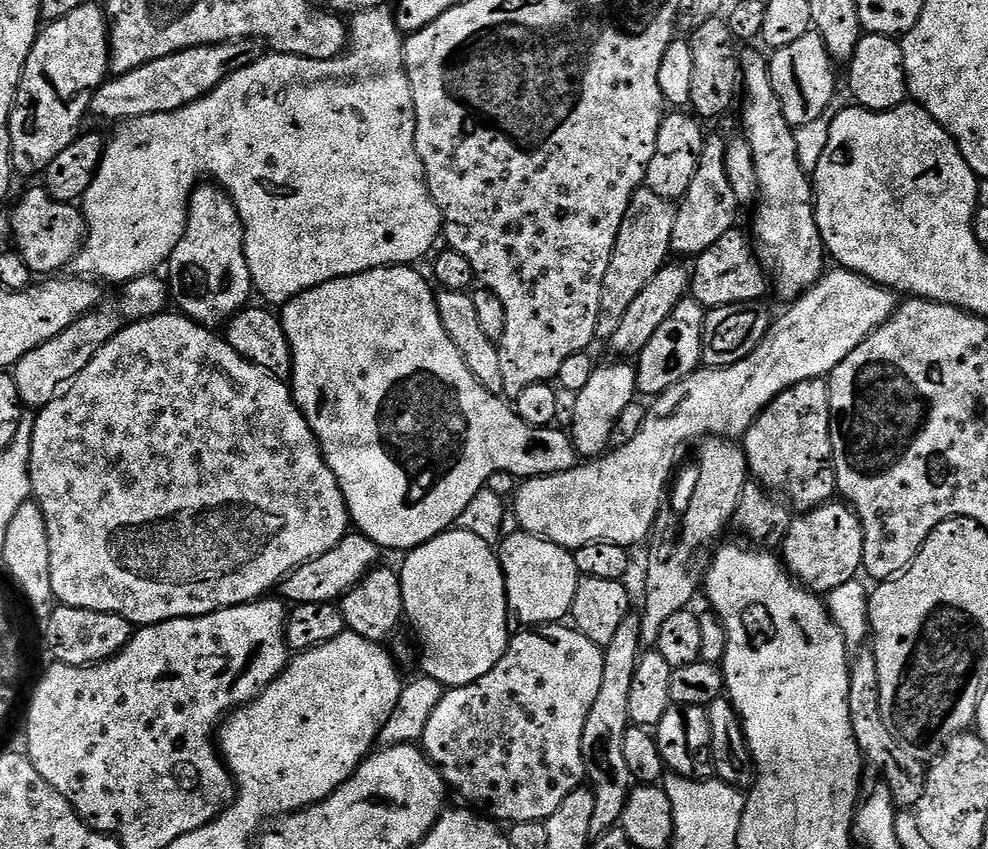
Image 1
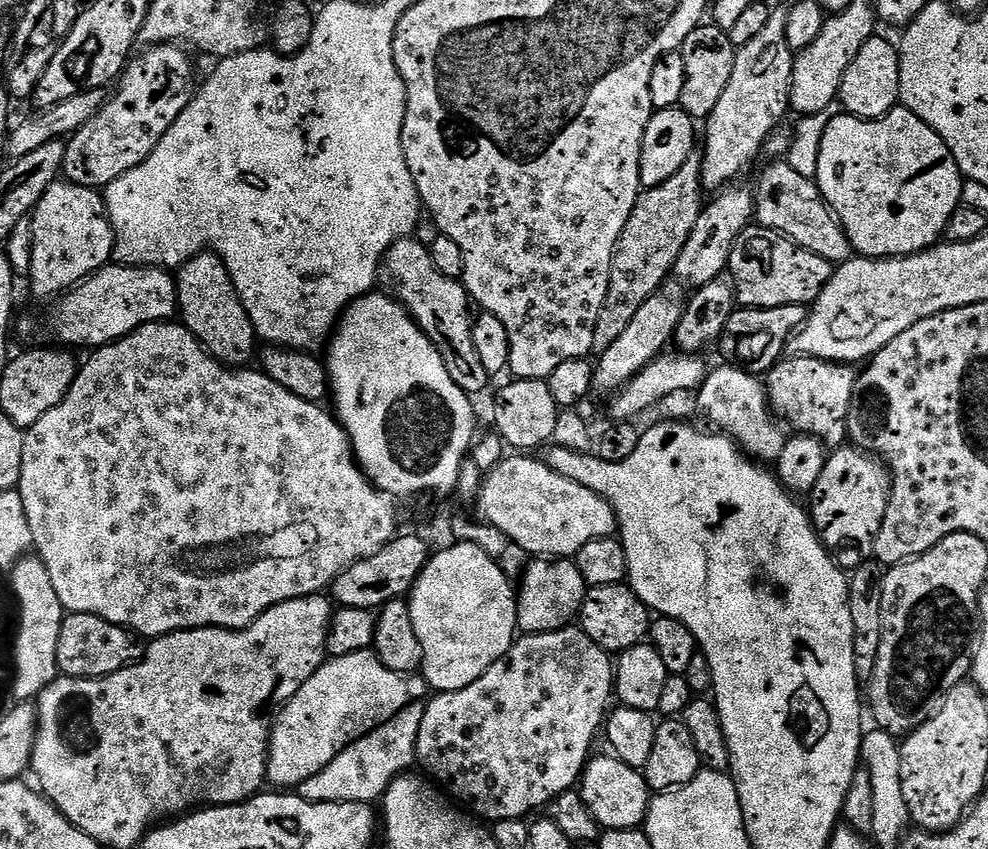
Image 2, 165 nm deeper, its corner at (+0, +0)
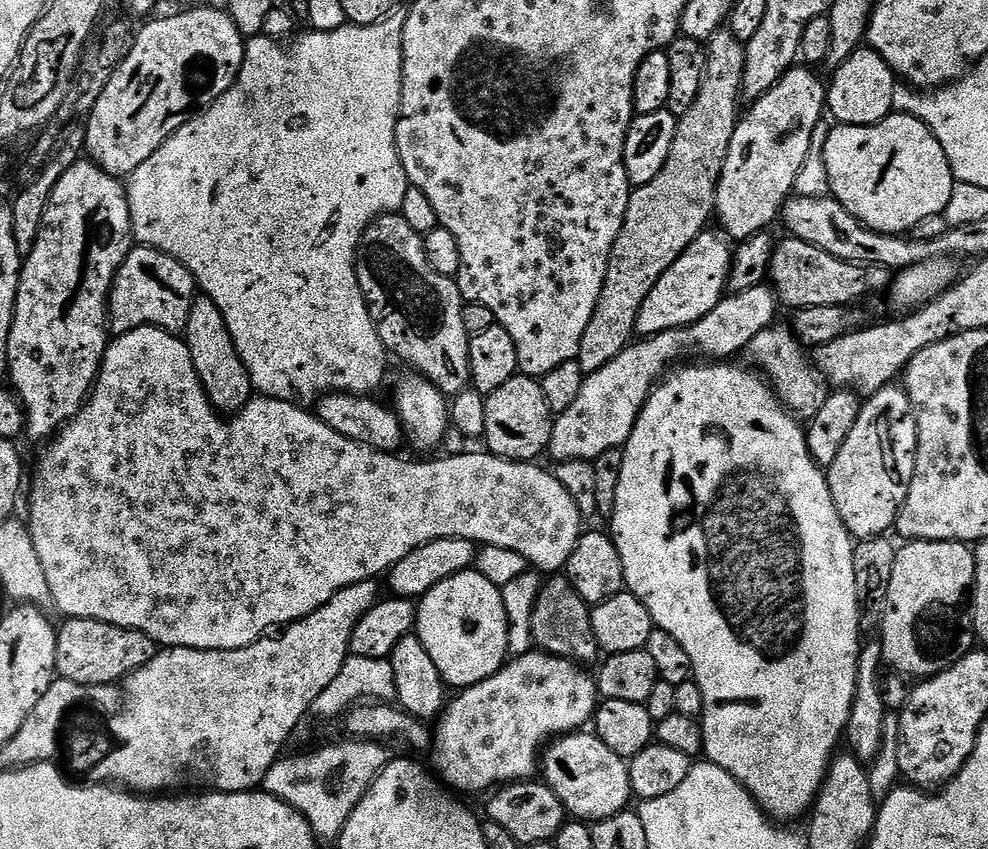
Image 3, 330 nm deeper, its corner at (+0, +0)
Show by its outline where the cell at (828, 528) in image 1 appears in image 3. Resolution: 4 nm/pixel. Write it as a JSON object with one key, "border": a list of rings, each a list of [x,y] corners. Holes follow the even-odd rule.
{"border":[[[900,386],[878,390],[863,401],[858,422],[854,422],[854,430],[850,430],[850,438],[846,438],[842,450],[838,450],[838,458],[834,458],[834,462],[826,470],[830,498],[834,498],[834,506],[838,506],[838,518],[842,518],[853,541],[869,540],[895,529],[898,514],[904,509],[906,494],[910,494],[915,465],[916,415],[912,412],[908,393]]]}

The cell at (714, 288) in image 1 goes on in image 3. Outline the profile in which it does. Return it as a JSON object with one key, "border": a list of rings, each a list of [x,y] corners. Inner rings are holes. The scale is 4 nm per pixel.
{"border":[[[784,238],[777,243],[772,252],[772,261],[768,267],[767,279],[774,289],[777,301],[791,310],[809,308],[810,306],[834,306],[843,308],[852,306],[855,300],[876,292],[887,285],[890,280],[889,269],[881,264],[855,264],[842,258],[834,258],[834,254],[826,254],[826,250],[818,250],[810,242],[802,242],[795,238]]]}

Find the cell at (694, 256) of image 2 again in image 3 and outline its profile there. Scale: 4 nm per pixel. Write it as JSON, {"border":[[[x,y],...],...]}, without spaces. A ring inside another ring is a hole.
{"border":[[[793,66],[785,76],[773,86],[762,98],[751,101],[752,108],[741,115],[734,134],[730,138],[730,150],[726,154],[726,162],[722,166],[722,174],[716,191],[715,219],[720,219],[719,227],[725,236],[739,242],[754,234],[771,229],[783,213],[788,197],[796,191],[798,170],[802,170],[802,162],[806,162],[806,154],[810,150],[810,138],[814,134],[814,126],[826,112],[826,88],[808,66]]]}

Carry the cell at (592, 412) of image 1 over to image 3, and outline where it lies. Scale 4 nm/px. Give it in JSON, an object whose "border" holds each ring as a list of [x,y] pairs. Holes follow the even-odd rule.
{"border":[[[705,230],[686,246],[686,250],[658,278],[654,290],[646,294],[646,302],[642,302],[642,310],[638,310],[638,322],[636,323],[636,336],[647,338],[656,336],[671,328],[684,328],[688,324],[698,322],[718,306],[718,302],[724,299],[728,287],[728,275],[732,269],[733,245],[729,237],[723,231]]]}

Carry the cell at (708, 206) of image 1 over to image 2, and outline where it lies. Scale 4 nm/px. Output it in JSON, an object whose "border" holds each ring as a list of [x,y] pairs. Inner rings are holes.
{"border":[[[778,6],[772,8],[772,13],[770,14],[770,22],[766,22],[765,28],[762,29],[756,37],[751,40],[751,42],[746,42],[746,46],[742,46],[738,49],[736,54],[736,61],[734,62],[734,74],[730,74],[730,82],[726,85],[726,90],[722,93],[722,98],[718,102],[718,106],[714,106],[714,114],[710,114],[707,118],[706,123],[702,128],[702,155],[700,156],[700,161],[702,162],[702,182],[704,183],[705,189],[709,193],[715,194],[731,185],[740,176],[740,171],[755,158],[759,152],[767,145],[769,136],[773,132],[777,131],[780,119],[784,115],[789,115],[790,112],[790,82],[792,81],[792,61],[794,59],[794,53],[792,47],[786,42],[786,18],[788,17],[788,8]]]}

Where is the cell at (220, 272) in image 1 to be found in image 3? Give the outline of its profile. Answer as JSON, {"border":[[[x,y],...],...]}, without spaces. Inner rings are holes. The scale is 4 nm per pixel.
{"border":[[[197,298],[182,336],[190,350],[190,358],[194,358],[194,370],[198,370],[198,378],[206,390],[208,401],[216,411],[221,414],[242,411],[252,401],[254,389],[242,358],[238,358],[234,338],[230,338],[230,330],[226,330],[226,318],[222,318],[222,310],[218,310],[218,306],[214,306],[210,299]]]}

